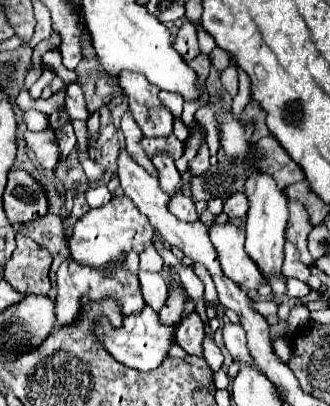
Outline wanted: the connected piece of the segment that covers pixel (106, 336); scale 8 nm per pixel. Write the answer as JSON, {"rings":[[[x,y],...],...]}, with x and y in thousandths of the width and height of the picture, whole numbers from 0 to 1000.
{"rings":[[[439,751],[439,761],[427,771],[391,776],[373,786],[373,800],[361,810],[342,810],[336,796],[324,786],[294,786],[294,825],[306,830],[318,860],[373,899],[421,909],[421,914],[458,914],[470,904],[488,899],[488,889],[506,879],[512,860],[524,850],[536,850],[536,830],[530,830],[530,805],[536,800],[494,800],[482,791],[482,776]]]}

